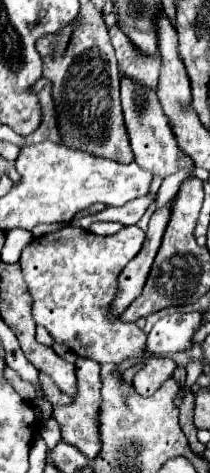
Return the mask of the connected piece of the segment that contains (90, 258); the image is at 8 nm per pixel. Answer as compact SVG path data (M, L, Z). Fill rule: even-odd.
M68 226L64 230L34 238L28 248L24 248L20 256L20 266L24 272L24 280L32 292L32 318L36 324L44 326L52 338L58 344L68 346L74 350L78 356L86 356L100 364L122 364L124 360L134 360L134 364L140 364L142 368L136 372L132 386L134 390L148 398L152 396L168 378L172 378L172 372L176 370L176 362L170 356L156 356L146 350L146 332L140 330L136 324L126 324L120 322L110 314L110 302L114 294L118 291L118 272L140 252L144 242L144 232L138 226L126 226L114 236L96 236L88 230Z

